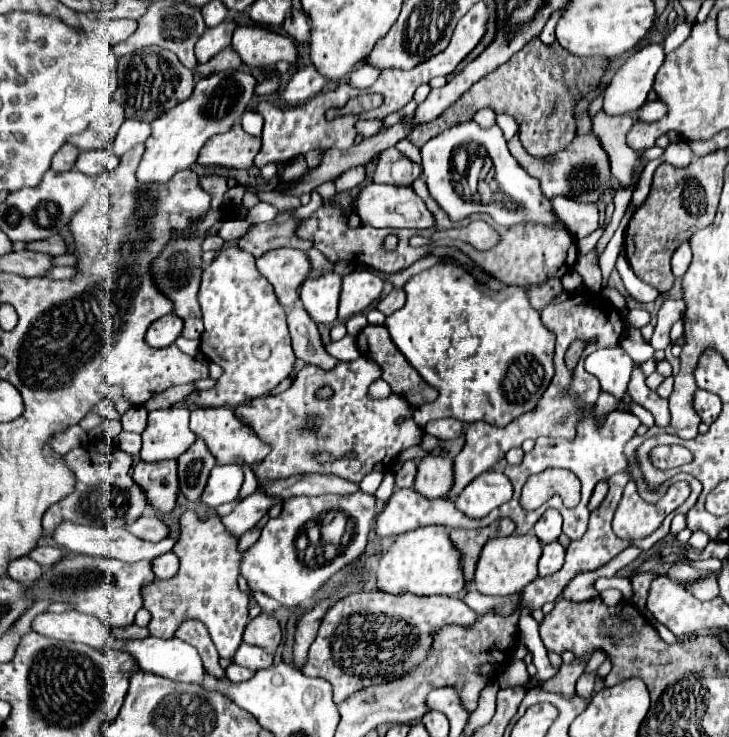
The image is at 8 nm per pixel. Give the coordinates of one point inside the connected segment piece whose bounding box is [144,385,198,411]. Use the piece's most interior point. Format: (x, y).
(174, 395)

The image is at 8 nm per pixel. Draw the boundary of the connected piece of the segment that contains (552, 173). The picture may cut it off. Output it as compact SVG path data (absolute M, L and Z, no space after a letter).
M516 133L508 141L508 151L518 159L518 163L528 171L528 175L540 181L540 189L546 199L552 199L552 195L566 195L576 201L594 203L598 201L600 195L604 195L604 181L610 177L610 163L608 163L608 155L604 155L604 149L598 147L598 139L592 133L576 135L576 139L566 149L544 159L536 159L528 155Z

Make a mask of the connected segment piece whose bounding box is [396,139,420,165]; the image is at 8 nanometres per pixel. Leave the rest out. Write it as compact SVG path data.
M408 139L400 141L400 143L396 145L396 149L398 149L398 151L402 151L408 159L412 159L414 163L418 163L418 165L420 165L420 149L418 149L418 147L414 147Z

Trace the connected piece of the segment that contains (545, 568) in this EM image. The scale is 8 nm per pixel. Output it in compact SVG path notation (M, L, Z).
M552 541L548 545L544 545L542 557L540 557L540 575L552 575L556 571L560 571L564 565L564 547L558 541Z

